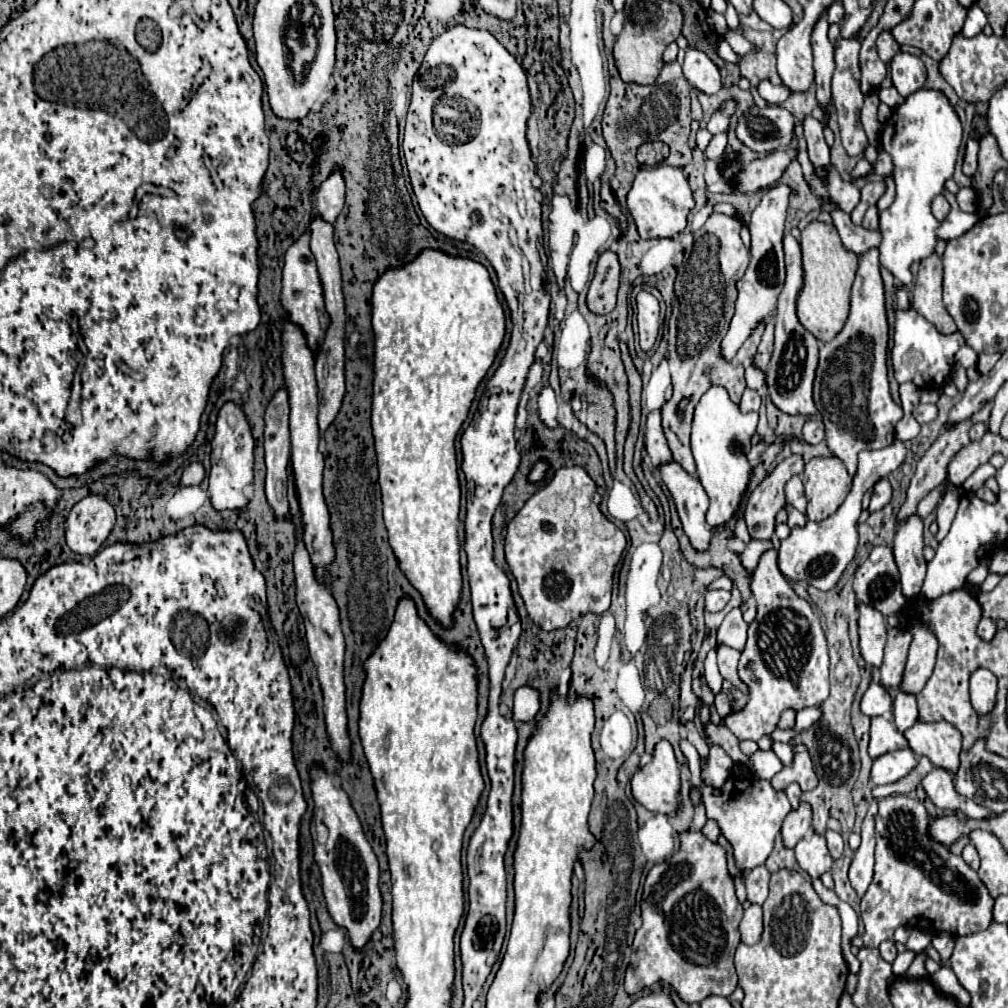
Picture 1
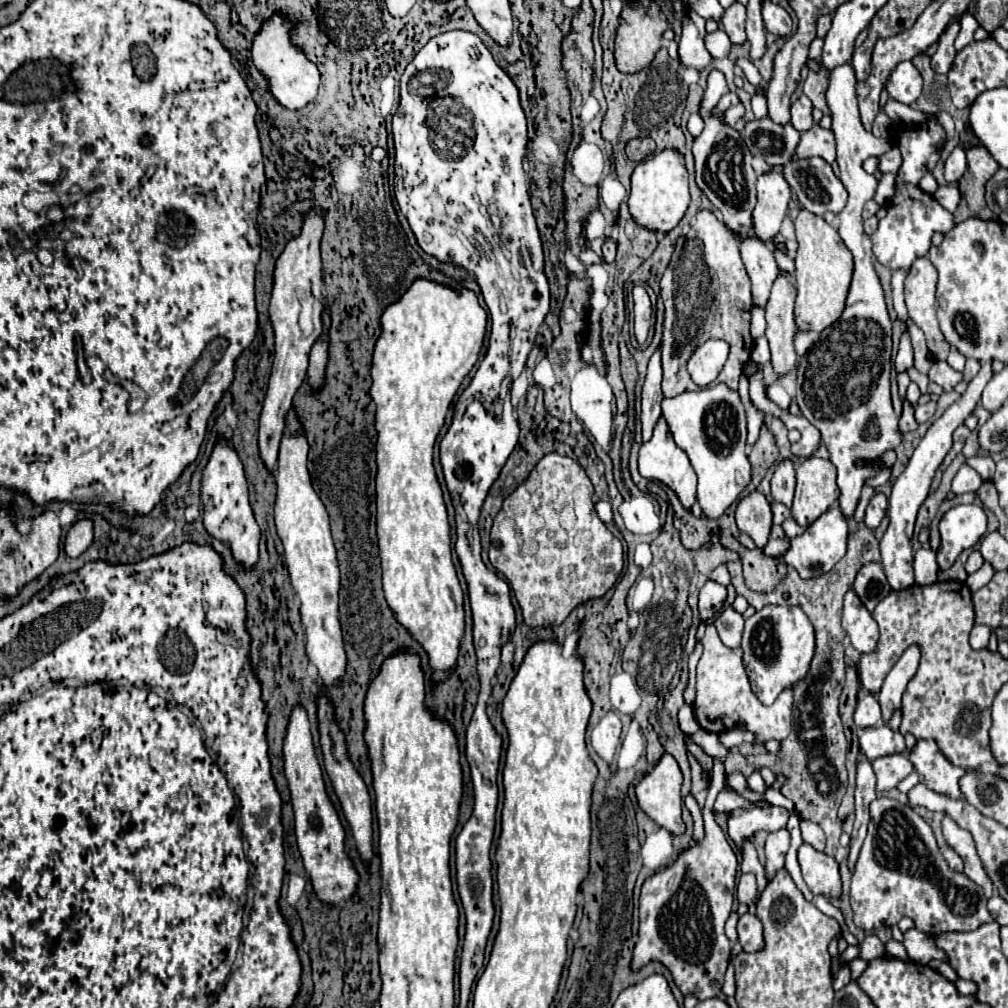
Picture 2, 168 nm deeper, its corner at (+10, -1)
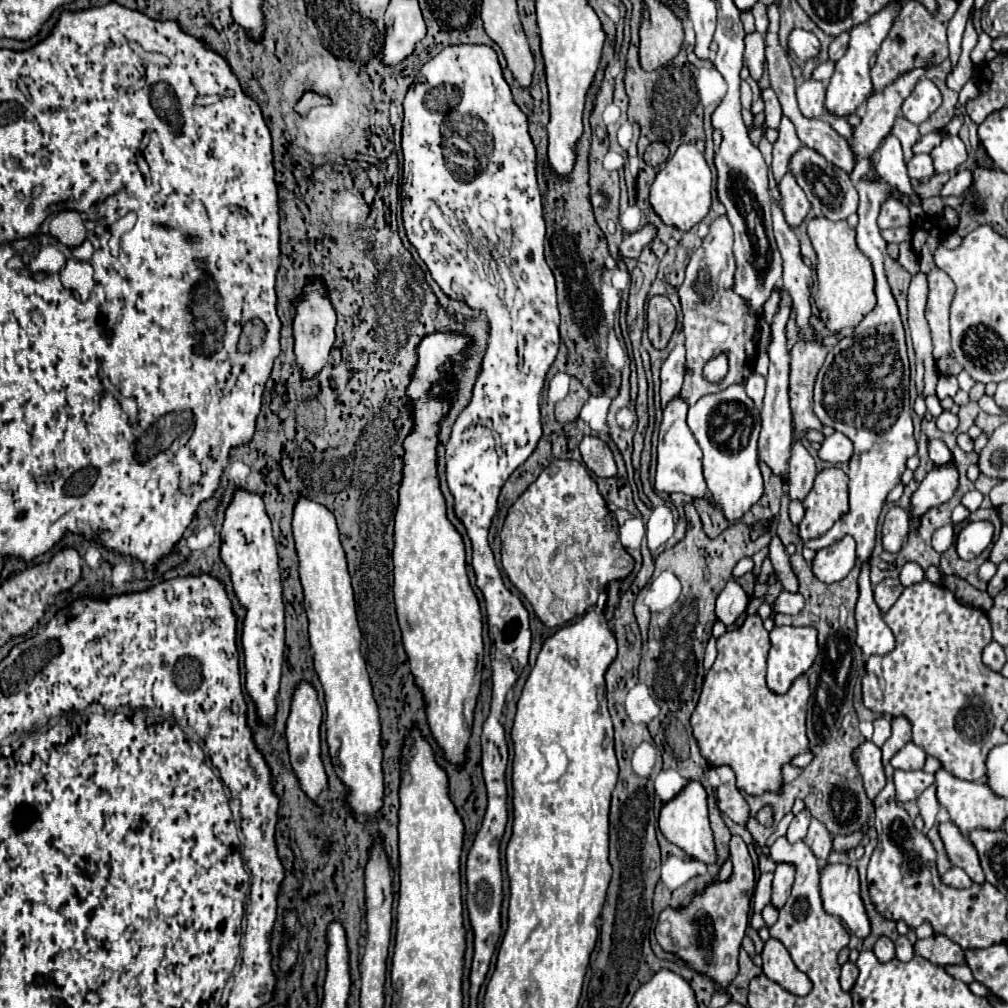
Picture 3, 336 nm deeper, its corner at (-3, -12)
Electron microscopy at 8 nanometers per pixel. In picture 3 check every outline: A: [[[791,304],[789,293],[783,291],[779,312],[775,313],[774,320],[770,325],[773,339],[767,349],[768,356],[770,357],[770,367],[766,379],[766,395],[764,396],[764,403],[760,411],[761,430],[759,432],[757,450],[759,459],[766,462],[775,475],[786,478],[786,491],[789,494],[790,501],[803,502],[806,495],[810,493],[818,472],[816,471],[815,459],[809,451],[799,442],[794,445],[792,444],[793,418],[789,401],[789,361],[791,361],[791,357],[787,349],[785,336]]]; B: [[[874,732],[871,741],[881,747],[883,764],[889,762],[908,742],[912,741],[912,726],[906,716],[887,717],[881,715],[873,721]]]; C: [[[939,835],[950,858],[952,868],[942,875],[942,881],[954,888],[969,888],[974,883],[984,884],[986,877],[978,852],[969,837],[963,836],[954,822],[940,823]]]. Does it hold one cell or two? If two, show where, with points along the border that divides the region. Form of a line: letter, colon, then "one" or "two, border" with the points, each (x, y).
A: two, border (793, 445), (790, 449), (790, 457), (786, 466), (786, 477)
B: two, border (890, 718), (890, 734), (881, 747)
C: two, border (952, 867), (960, 867), (972, 882)

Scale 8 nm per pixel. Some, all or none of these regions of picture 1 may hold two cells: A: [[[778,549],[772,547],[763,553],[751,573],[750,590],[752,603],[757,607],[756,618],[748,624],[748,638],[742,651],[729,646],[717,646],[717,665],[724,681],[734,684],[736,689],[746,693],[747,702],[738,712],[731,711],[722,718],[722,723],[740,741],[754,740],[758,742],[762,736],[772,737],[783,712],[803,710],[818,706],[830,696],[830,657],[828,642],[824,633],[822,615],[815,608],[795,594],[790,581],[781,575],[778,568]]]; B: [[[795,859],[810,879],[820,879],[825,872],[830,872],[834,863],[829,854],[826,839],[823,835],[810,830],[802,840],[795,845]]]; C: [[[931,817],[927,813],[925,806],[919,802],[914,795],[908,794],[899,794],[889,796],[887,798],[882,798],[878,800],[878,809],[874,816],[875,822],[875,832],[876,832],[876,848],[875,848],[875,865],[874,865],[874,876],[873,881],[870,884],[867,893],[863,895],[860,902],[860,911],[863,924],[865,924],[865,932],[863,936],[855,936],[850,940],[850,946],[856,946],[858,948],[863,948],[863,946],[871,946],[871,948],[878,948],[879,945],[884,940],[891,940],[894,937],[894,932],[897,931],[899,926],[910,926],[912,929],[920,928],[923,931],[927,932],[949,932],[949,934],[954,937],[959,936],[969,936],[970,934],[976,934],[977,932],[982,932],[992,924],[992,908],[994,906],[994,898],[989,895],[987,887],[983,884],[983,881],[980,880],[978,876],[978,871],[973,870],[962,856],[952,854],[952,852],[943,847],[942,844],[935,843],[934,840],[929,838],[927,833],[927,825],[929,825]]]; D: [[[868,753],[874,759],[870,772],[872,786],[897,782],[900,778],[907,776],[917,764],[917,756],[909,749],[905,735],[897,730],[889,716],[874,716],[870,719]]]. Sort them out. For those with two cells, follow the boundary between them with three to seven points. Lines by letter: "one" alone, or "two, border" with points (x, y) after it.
A: two, border (740, 651), (736, 670), (738, 677), (746, 685), (746, 693)
B: one
C: one
D: two, border (908, 747), (886, 751), (874, 759)

